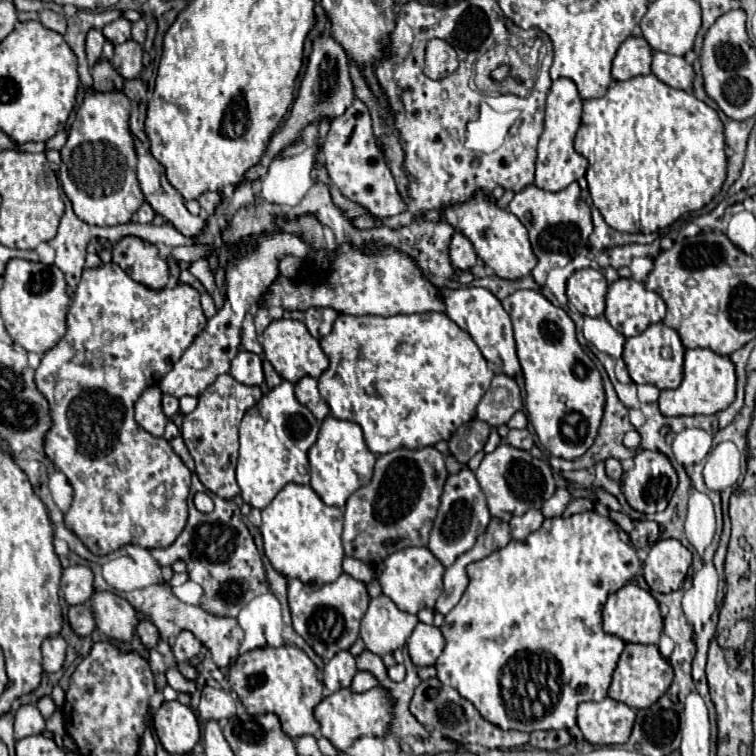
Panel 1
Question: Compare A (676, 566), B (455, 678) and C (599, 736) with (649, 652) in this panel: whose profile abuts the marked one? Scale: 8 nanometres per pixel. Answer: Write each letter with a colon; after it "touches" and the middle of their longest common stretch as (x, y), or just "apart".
A: apart
B: touches (614, 669)
C: touches (621, 701)

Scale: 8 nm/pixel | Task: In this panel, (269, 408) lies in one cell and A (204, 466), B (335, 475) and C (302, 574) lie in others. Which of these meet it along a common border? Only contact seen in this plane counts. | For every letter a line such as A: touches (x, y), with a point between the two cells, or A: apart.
A: touches (242, 418)
B: touches (308, 452)
C: touches (281, 489)

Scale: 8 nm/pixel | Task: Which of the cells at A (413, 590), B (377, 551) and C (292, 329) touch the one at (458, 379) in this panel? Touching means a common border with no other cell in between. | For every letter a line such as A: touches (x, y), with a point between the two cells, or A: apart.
A: apart
B: touches (405, 447)
C: touches (326, 357)

